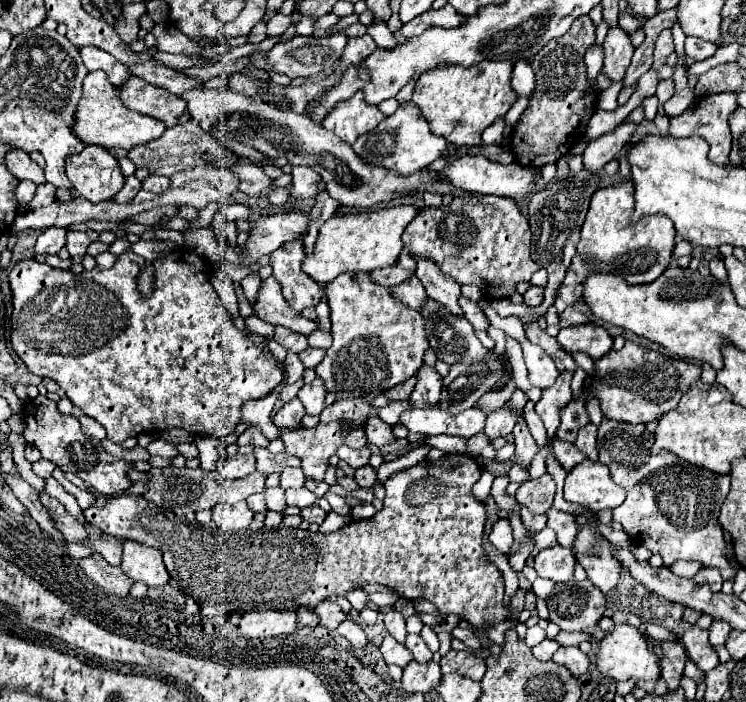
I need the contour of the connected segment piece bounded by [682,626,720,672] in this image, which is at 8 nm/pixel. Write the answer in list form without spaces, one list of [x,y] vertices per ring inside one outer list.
[[[692,626],[684,636],[682,636],[682,642],[686,646],[686,652],[688,652],[688,658],[692,658],[700,670],[708,672],[712,668],[716,668],[720,664],[718,660],[718,654],[714,652],[714,648],[710,646],[708,642],[708,630],[704,628],[698,628],[698,626]]]

